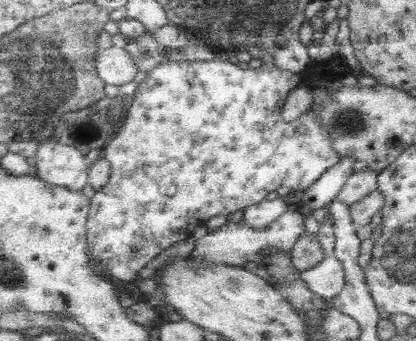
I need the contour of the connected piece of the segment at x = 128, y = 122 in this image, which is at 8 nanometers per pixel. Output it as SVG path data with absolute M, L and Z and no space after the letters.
M338 42L338 51L334 55L322 61L322 63L308 65L306 70L300 73L280 69L275 62L244 70L244 68L228 62L225 58L214 58L206 61L194 59L182 61L166 59L166 61L162 61L160 65L147 73L145 79L138 84L125 121L118 126L115 133L103 144L105 159L112 166L112 174L110 182L97 191L91 199L87 233L91 258L100 260L100 264L106 266L108 272L112 274L113 280L121 281L122 284L129 283L136 280L140 270L148 262L153 262L152 260L158 257L158 254L162 254L162 252L168 253L177 245L177 242L182 242L182 240L188 240L188 238L192 237L194 230L208 222L208 218L214 218L219 214L227 216L232 212L244 210L250 205L258 204L264 201L267 193L270 194L272 190L277 192L283 192L284 190L304 192L309 189L329 168L341 162L341 155L334 149L334 139L332 139L330 131L324 127L322 121L318 121L318 114L308 110L297 119L286 122L284 116L282 116L282 110L284 110L284 104L286 104L290 92L294 90L292 80L296 76L306 80L305 85L308 86L318 85L319 83L337 85L339 77L346 72L348 72L348 60L344 56L344 48L340 46L340 42Z

